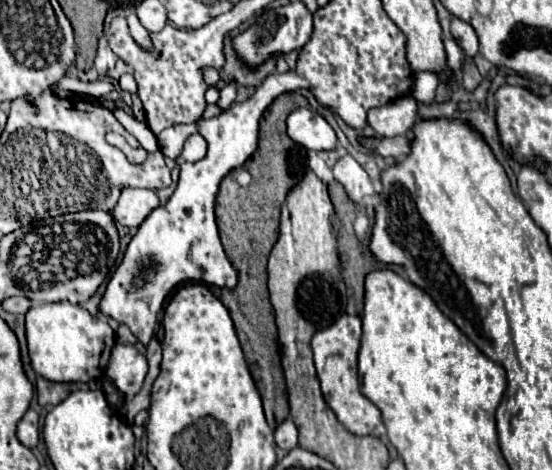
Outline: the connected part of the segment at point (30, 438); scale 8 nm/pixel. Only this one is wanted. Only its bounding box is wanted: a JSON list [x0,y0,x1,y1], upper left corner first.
[18,408,40,448]

